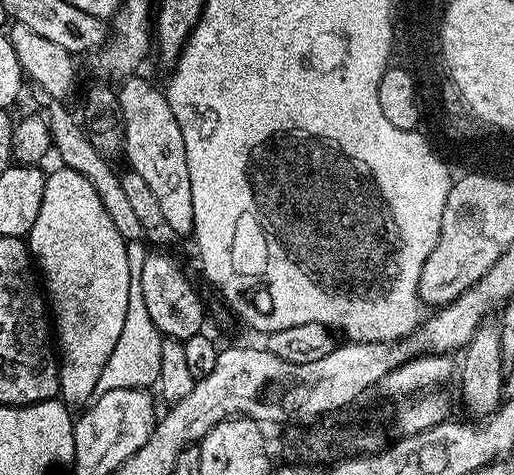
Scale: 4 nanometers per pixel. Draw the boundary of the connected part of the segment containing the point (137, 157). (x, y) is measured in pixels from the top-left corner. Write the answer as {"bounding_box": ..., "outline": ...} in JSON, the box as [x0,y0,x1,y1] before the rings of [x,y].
{"bounding_box":[116,77,195,236],"outline":[[[138,77],[120,80],[116,88],[117,108],[123,113],[125,150],[123,159],[143,182],[159,197],[163,221],[168,230],[192,236],[195,225],[195,197],[191,197],[191,169],[187,169],[187,145],[183,145],[183,129],[175,121],[175,113],[160,86]]]}

